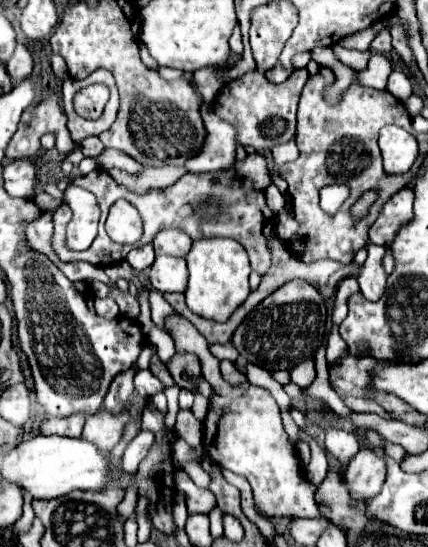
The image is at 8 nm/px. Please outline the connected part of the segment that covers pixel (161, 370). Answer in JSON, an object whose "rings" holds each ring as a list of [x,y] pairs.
{"rings":[[[154,360],[152,366],[150,366],[150,370],[152,370],[152,374],[156,374],[156,376],[166,384],[166,386],[172,386],[172,376],[166,372],[166,366],[164,366],[162,362]]]}

